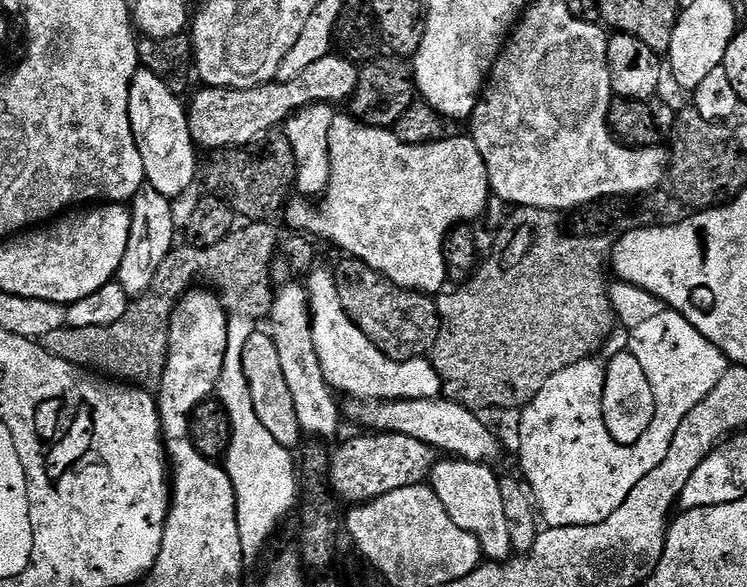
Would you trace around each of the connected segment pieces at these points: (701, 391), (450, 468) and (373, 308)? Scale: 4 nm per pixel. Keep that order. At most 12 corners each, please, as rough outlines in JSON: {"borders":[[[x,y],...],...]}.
{"borders":[[[682,314],[631,329],[654,418],[616,444],[596,358],[520,416],[543,523],[610,518],[730,367]],[[441,459],[430,487],[489,561],[513,555],[486,464]],[[361,260],[334,268],[344,313],[388,360],[438,342],[436,301]]]}

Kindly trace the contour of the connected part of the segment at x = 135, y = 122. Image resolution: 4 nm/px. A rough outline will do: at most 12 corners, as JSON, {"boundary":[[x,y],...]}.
{"boundary":[[141,67],[130,126],[147,187],[167,198],[196,180],[186,104]]}

